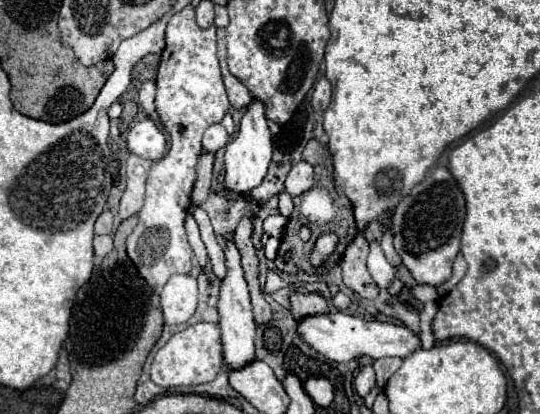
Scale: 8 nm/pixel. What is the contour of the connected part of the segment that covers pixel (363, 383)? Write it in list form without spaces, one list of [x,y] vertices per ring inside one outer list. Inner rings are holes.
[[[367,365],[367,367],[363,367],[363,369],[359,371],[359,375],[355,377],[355,389],[357,389],[357,393],[359,393],[361,397],[365,397],[373,387],[375,387],[375,371],[373,371],[371,365]]]

